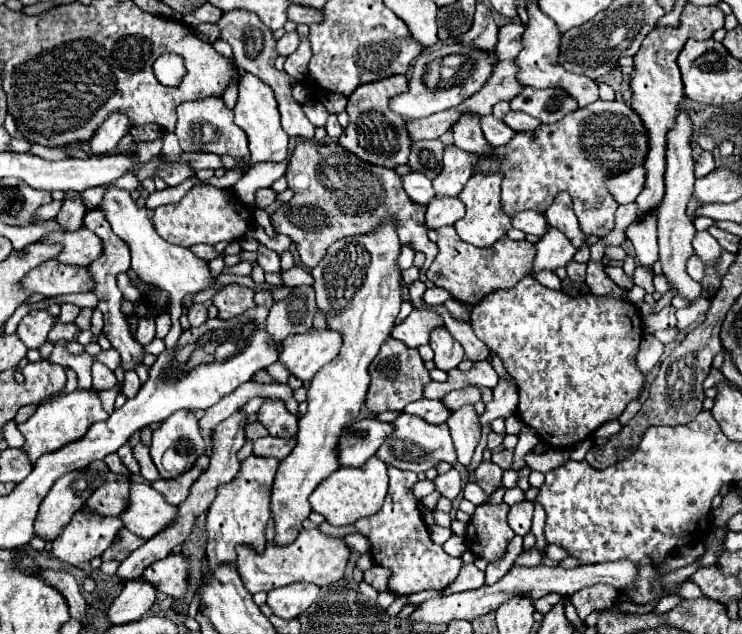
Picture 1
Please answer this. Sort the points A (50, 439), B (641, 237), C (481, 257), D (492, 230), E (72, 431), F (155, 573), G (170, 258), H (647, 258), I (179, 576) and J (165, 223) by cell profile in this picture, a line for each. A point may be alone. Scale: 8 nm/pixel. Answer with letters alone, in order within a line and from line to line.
A E
B H
C
D
F I
G
J

